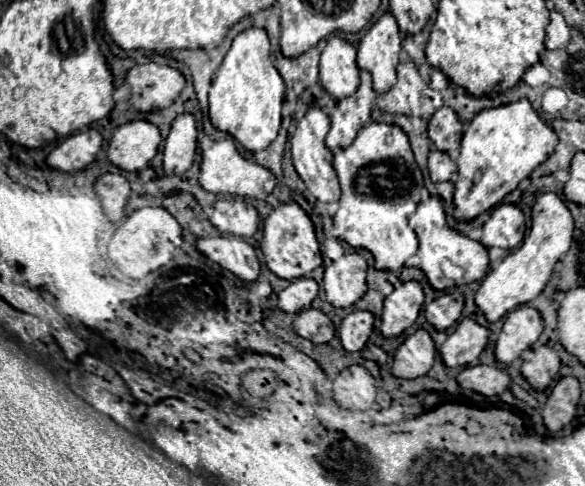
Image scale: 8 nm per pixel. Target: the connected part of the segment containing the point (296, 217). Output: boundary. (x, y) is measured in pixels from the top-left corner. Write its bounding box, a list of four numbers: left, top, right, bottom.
[260,201,322,279]

